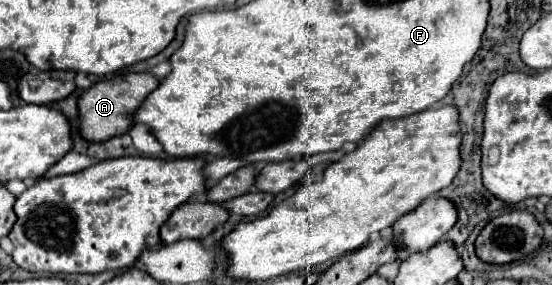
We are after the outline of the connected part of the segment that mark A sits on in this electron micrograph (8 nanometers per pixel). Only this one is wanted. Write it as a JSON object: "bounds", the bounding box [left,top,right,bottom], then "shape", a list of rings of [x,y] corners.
{"bounds":[79,74,159,142],"shape":[[[125,74],[111,80],[101,80],[93,84],[89,90],[85,90],[79,96],[79,134],[87,142],[105,142],[113,136],[125,134],[133,126],[133,114],[135,108],[145,100],[147,94],[151,94],[157,88],[159,80],[151,74]]]}

